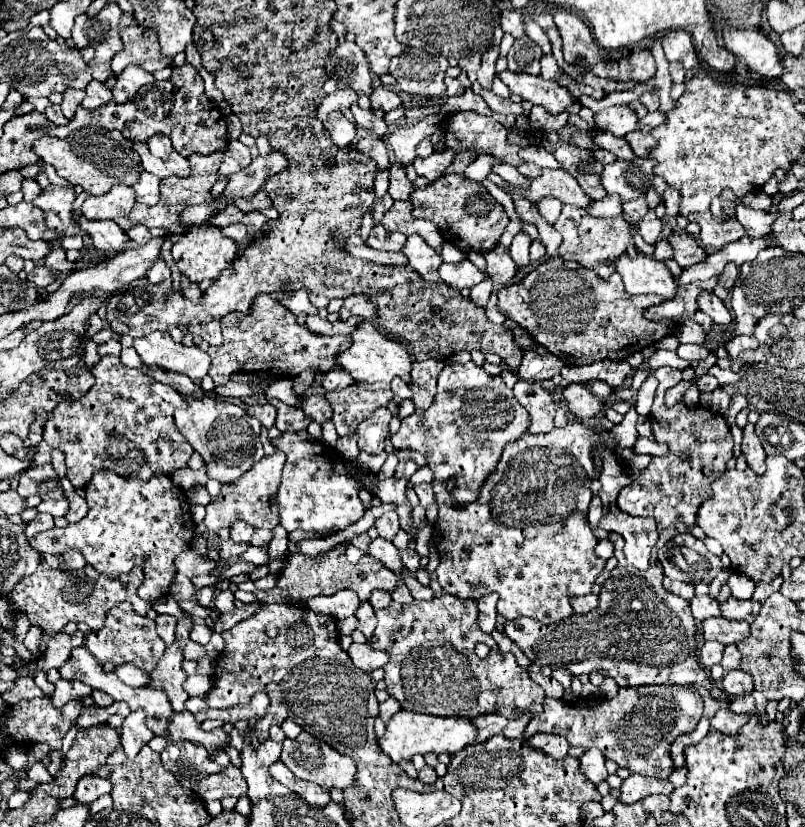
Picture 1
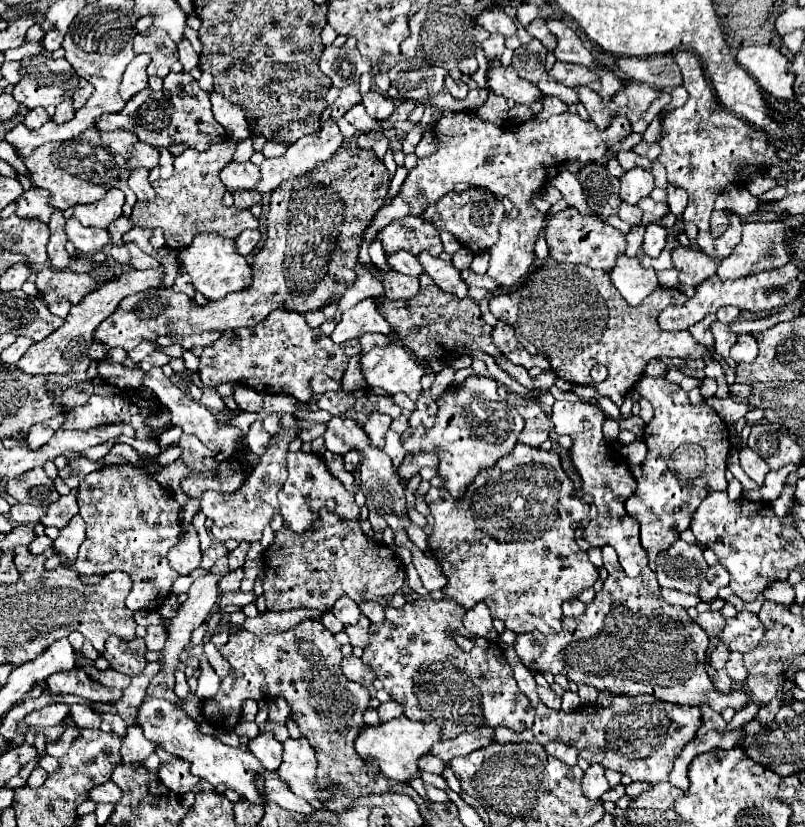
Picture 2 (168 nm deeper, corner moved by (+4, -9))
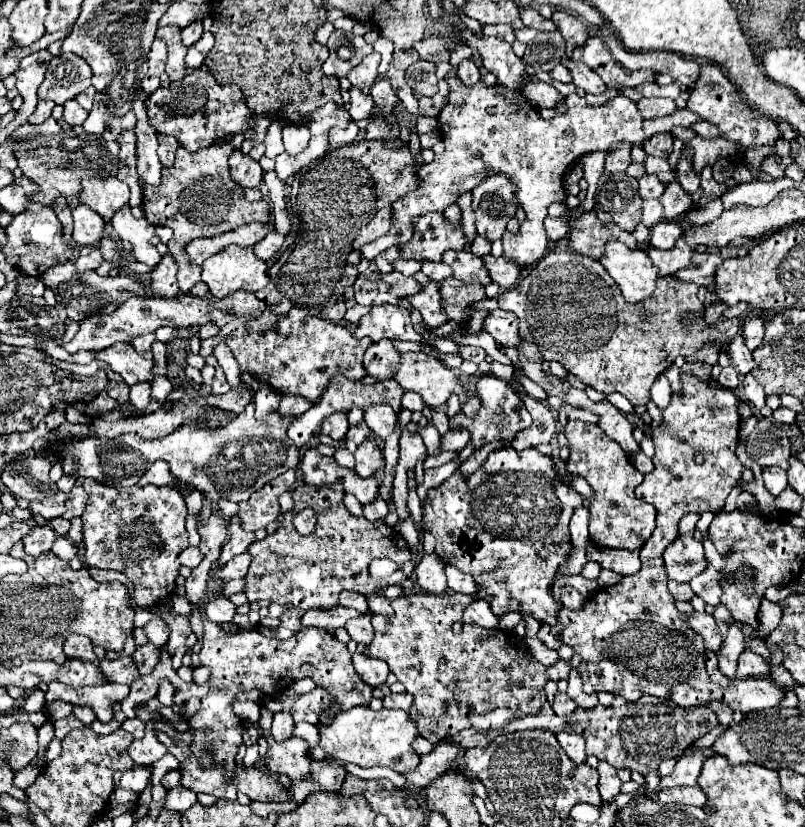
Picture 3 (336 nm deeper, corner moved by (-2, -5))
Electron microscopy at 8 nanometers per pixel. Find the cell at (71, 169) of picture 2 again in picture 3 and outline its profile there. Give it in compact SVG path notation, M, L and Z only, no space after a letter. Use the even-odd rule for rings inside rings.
M48 118L46 122L32 126L22 124L16 128L10 136L10 142L18 142L18 150L14 150L14 156L18 160L18 168L22 174L32 180L40 190L30 198L32 202L40 202L50 206L58 196L64 196L70 200L80 192L80 180L98 176L108 178L116 176L118 172L118 144L106 142L96 134L78 134L74 128L68 132L64 130L54 118Z

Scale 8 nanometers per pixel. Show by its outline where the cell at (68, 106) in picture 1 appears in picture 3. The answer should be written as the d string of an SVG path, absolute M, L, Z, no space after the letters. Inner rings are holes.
M68 100L64 104L64 120L70 126L80 126L80 124L84 124L86 118L88 118L88 112L76 100Z

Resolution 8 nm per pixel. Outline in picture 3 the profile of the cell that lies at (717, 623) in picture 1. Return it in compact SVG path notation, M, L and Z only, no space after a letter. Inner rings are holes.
M762 600L762 606L760 606L760 612L758 612L758 620L760 620L760 628L758 630L752 630L750 626L742 626L742 632L746 634L754 634L756 638L766 638L778 624L780 624L780 618L782 618L782 608L774 602L768 602L768 600Z

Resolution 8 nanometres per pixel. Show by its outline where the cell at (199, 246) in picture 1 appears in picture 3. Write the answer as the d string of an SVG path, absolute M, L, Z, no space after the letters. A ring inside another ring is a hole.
M232 244L202 264L202 282L218 298L226 298L236 290L256 292L270 284L268 264L252 248Z

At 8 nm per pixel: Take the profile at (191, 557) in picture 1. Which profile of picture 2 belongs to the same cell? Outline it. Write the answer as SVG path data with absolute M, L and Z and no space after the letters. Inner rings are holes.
M184 524L180 542L168 552L168 562L178 574L190 574L200 566L202 552L198 548L198 532L192 524Z

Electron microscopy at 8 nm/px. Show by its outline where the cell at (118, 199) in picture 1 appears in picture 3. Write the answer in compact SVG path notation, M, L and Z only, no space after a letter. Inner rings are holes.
M114 176L108 178L86 178L82 180L80 204L90 206L98 212L106 222L124 206L128 204L130 188Z

